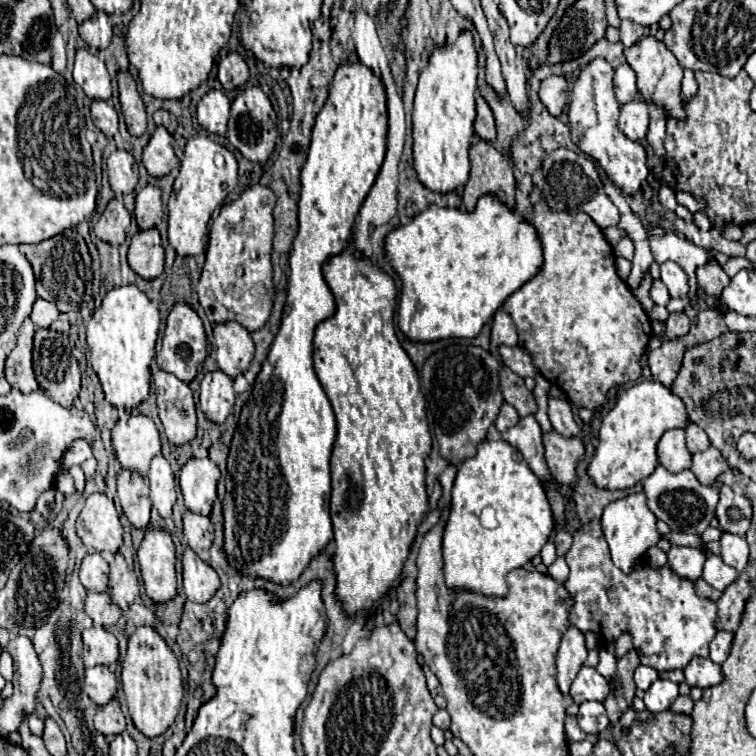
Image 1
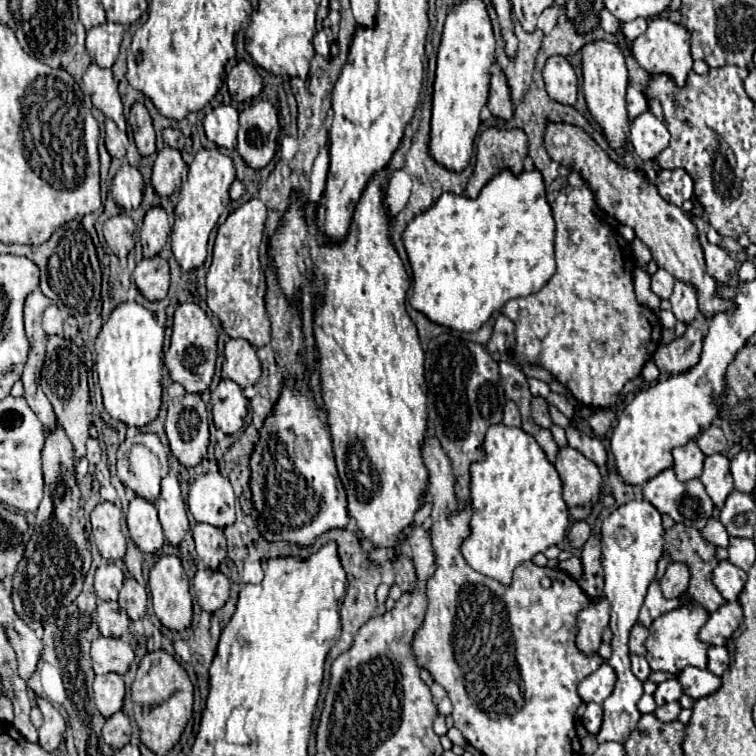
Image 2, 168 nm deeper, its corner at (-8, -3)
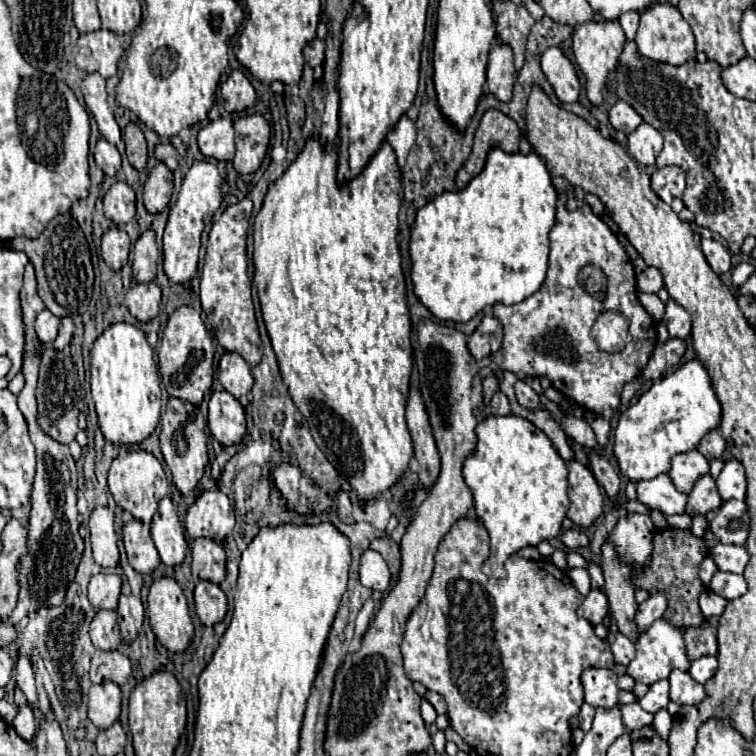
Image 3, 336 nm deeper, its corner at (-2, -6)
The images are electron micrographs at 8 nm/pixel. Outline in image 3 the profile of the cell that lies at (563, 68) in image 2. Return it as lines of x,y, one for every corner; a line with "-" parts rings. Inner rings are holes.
550,48
542,56
542,70
552,84
560,102
576,102
580,96
580,80
572,62
560,48

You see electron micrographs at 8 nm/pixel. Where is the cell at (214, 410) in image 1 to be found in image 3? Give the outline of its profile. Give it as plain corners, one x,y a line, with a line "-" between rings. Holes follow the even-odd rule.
216,390
212,392
208,408
210,408
208,414
210,434
222,446
240,444
246,434
246,414
242,404
226,390

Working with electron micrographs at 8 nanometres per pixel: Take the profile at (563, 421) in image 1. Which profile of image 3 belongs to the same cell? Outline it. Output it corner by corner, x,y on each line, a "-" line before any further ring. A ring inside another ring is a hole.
590,452
590,464
592,464
592,474
598,480
598,484
602,484
606,488
606,494
610,498
616,498
618,490
620,490
620,478
618,478
616,470
608,464
608,460
604,460
596,452

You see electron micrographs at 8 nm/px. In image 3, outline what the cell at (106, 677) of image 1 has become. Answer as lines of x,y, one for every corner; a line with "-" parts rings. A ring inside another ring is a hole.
114,682
96,684
90,688
88,718
100,730
110,728
120,716
120,688

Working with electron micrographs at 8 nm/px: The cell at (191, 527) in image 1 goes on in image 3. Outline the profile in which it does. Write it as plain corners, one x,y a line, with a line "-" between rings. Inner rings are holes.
196,538
192,542
192,574
202,580
220,584
226,578
224,548
210,538

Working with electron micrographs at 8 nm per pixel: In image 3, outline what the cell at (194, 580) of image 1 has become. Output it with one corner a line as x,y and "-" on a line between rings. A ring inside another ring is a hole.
198,580
194,588
194,600
196,600
196,616
204,626
214,626
224,620
228,604
226,594
220,590
218,584

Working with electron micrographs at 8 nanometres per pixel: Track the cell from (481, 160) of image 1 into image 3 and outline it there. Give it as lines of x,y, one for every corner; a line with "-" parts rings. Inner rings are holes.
486,110
474,136
472,154
462,166
462,170
458,170
456,174
456,186
464,188
474,176
482,172
486,156
492,148
502,148
504,152
512,154
518,152
518,142
520,128
516,126
516,122
500,110

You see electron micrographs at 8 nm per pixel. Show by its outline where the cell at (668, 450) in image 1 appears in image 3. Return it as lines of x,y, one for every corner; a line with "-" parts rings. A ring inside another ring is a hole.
698,450
676,454
672,458
672,470
668,472
674,486
684,494
690,494
696,480
704,474
708,474
708,460

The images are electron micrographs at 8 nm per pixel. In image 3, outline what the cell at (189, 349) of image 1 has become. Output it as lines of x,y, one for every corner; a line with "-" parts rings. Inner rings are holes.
190,306
178,308
168,318
168,324
162,336
162,346
158,350
158,366
160,366
162,382
166,386
168,396
200,406
204,394
210,390
214,380
212,362
214,362
214,344
212,344
212,336
206,332
202,316

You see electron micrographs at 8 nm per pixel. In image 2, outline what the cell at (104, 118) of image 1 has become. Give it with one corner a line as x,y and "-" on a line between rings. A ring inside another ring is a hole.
106,119
106,127
104,127
104,129
104,142
108,153
110,153
112,157
122,159
122,157
126,155
126,147
128,147
128,137
126,137
126,133
122,133
112,119

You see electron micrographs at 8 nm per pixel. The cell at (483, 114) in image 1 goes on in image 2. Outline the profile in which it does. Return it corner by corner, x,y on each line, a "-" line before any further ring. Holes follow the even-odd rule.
500,71
492,73
492,81
490,81
490,97
488,97
488,109
494,117
502,119
502,121
510,121
514,107
508,95
508,87
506,87
506,77

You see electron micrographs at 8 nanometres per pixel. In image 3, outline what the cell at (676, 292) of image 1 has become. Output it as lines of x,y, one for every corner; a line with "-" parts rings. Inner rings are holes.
674,300
666,302
666,314
664,314
664,324
668,326
670,338
688,338
690,336
690,314
676,304

